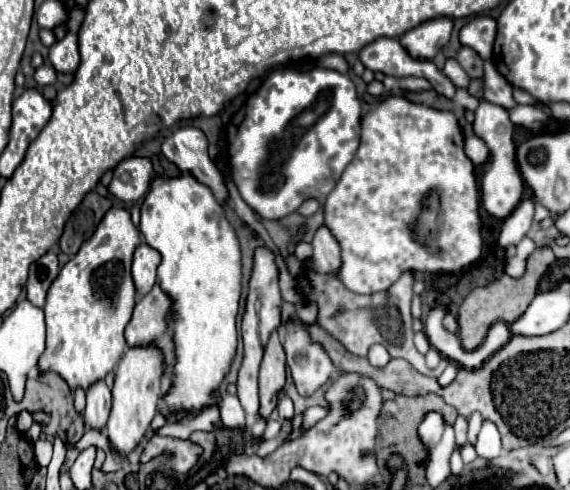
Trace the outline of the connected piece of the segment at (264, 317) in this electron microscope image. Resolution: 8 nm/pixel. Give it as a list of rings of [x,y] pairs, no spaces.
[[[256,249],[252,279],[250,279],[250,293],[246,299],[246,313],[242,319],[244,361],[236,381],[236,395],[248,415],[258,415],[258,369],[260,369],[264,347],[270,335],[280,327],[280,305],[282,305],[282,293],[278,287],[278,267],[274,263],[274,255],[268,249]]]

